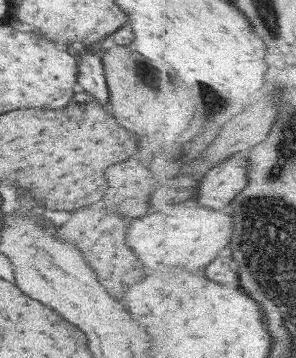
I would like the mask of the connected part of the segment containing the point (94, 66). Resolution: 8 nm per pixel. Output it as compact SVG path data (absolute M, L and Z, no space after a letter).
M84 51L80 55L80 63L78 63L78 85L82 85L82 89L92 95L100 105L108 103L108 91L104 85L104 75L102 75L102 65L100 59L94 53Z

